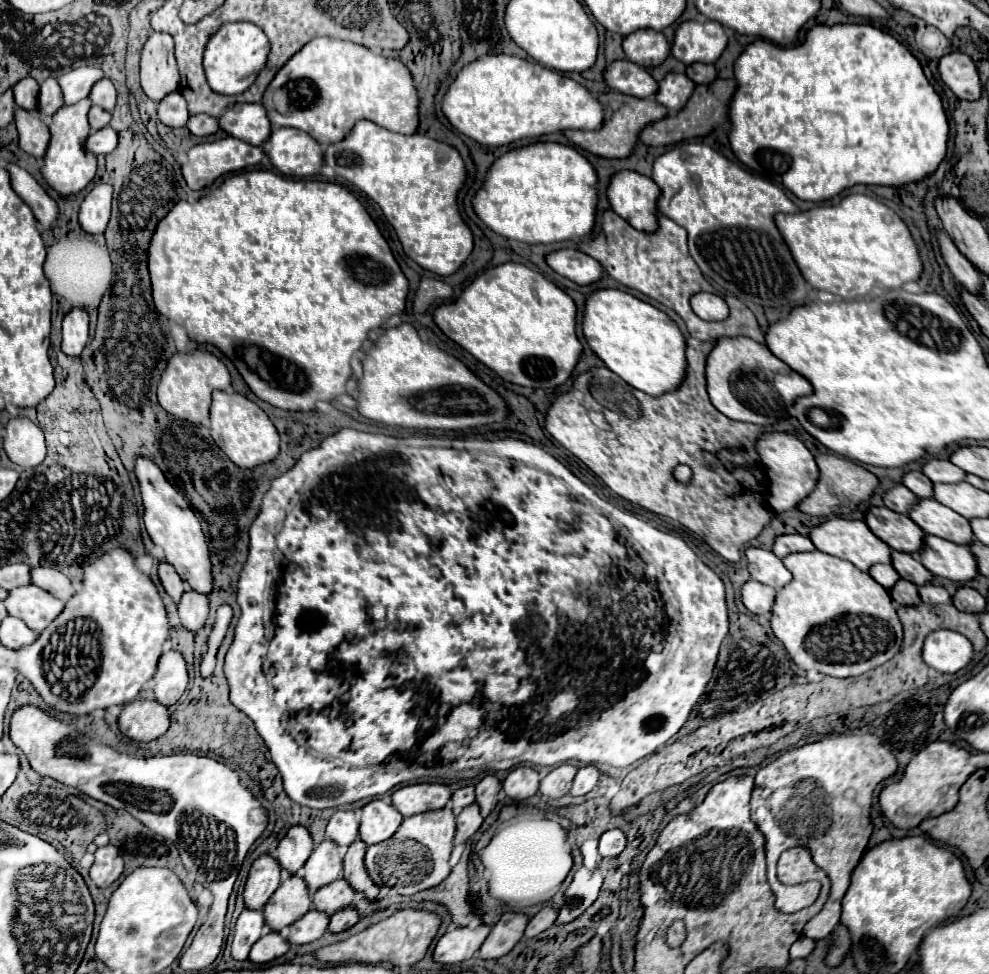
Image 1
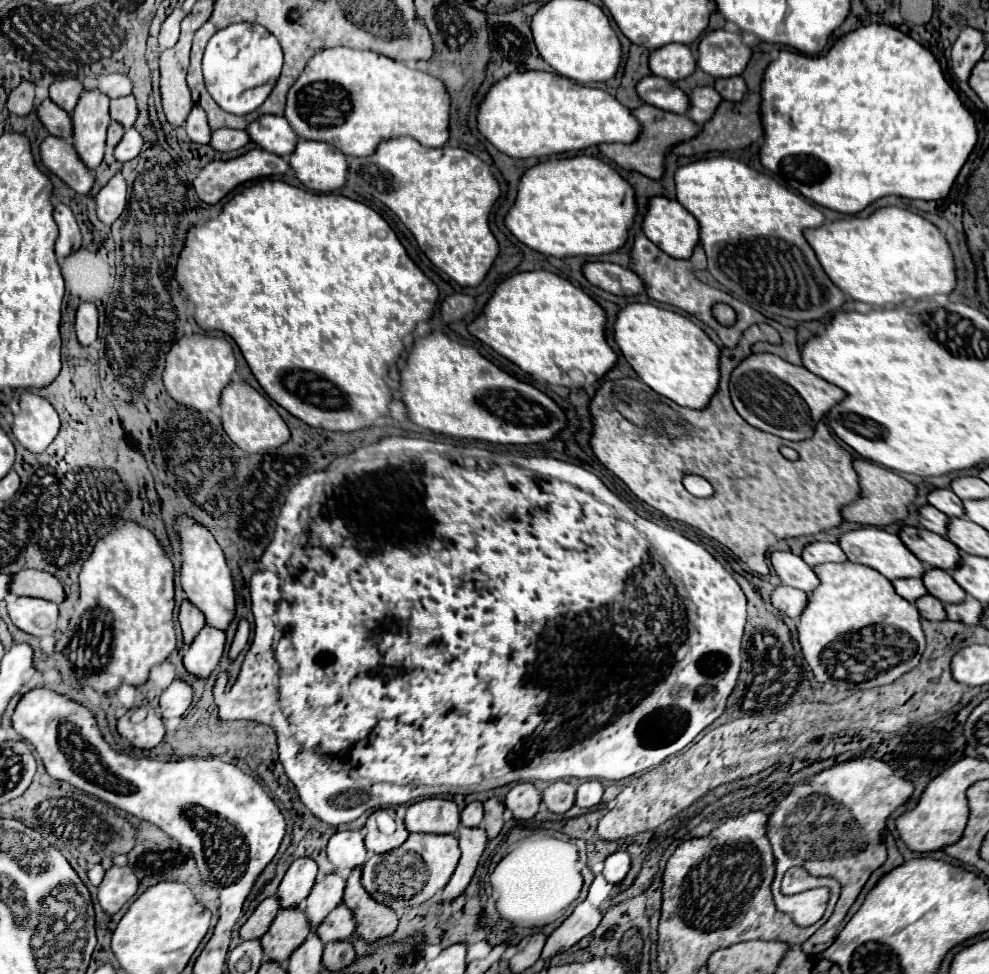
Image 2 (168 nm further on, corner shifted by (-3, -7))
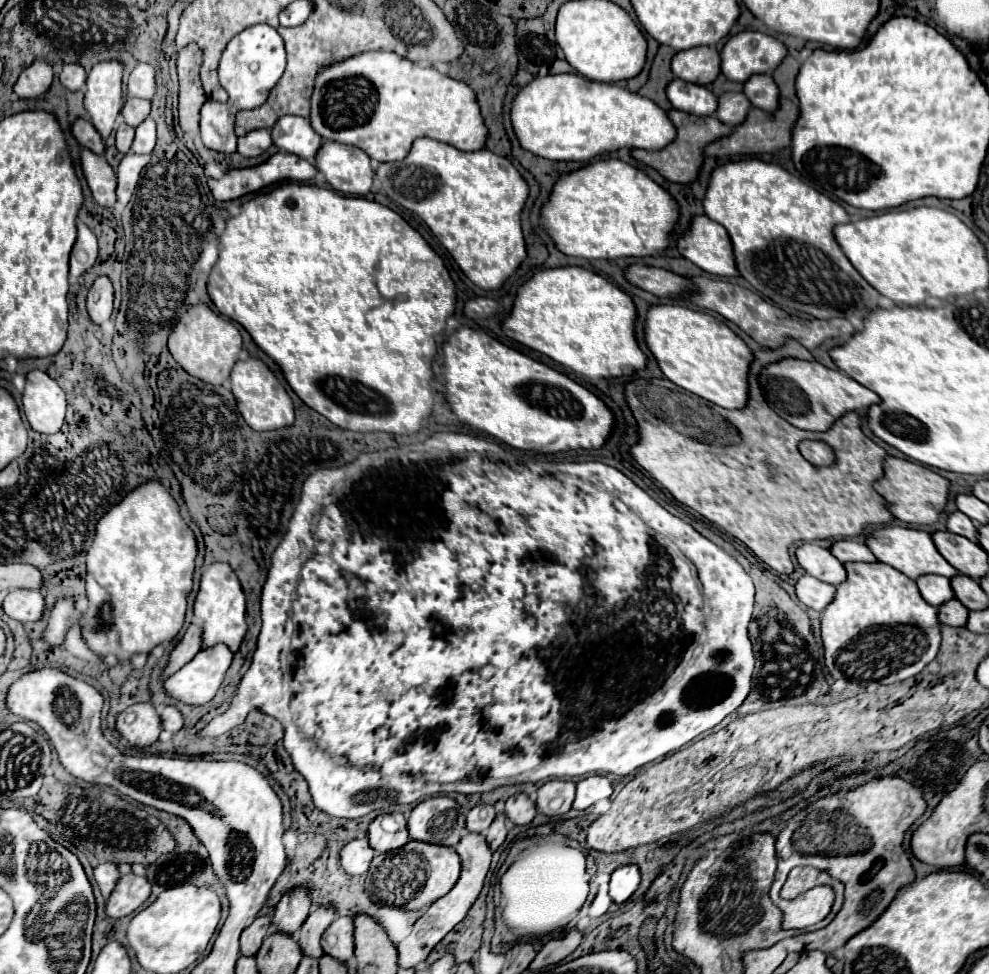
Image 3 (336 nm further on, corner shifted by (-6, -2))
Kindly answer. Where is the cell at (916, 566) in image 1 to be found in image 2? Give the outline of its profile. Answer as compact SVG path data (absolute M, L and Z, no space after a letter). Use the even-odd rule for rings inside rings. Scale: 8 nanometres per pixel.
M929 568L927 572L923 572L921 580L923 580L927 592L931 596L939 598L945 604L949 604L949 602L961 602L965 598L963 588L959 588L959 584L949 576L947 570Z

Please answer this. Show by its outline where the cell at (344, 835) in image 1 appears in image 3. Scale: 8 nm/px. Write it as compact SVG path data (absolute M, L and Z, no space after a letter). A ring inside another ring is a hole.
M354 839L342 849L342 867L350 875L364 875L370 867L370 861L374 857L372 847L368 845L368 839Z

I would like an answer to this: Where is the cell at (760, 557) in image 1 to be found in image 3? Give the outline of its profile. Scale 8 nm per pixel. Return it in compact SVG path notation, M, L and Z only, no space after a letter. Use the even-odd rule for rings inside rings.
M802 543L796 549L796 557L800 567L806 569L808 575L824 579L830 585L840 585L846 581L846 569L844 563L838 561L828 547L820 547L814 543Z

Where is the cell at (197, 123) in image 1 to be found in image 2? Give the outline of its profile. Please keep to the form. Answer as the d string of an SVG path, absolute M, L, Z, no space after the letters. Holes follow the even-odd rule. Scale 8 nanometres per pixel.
M217 128L211 130L211 148L219 152L229 152L245 146L249 142L247 132L243 130L233 130L233 128Z

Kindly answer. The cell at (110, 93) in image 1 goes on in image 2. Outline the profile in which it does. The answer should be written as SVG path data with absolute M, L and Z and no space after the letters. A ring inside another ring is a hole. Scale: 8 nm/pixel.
M133 96L113 98L111 104L109 104L109 112L111 112L111 120L117 120L125 128L131 128L133 122L135 122L135 118L137 118L135 98Z

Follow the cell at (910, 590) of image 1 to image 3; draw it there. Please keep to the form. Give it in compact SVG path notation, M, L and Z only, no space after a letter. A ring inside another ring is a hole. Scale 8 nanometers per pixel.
M950 599L940 609L940 623L950 627L966 627L966 615L970 613L968 607L958 603L958 599Z

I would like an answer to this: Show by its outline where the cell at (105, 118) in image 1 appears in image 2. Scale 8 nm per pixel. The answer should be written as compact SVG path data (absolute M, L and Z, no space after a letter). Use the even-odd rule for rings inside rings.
M111 122L109 128L107 128L107 146L109 146L109 150L115 148L115 144L121 140L121 136L123 136L123 126L119 122Z

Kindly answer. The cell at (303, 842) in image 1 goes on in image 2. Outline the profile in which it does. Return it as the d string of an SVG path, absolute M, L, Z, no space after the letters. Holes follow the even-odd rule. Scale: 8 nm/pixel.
M301 856L301 858L293 860L293 864L287 868L287 872L279 884L277 898L279 898L281 906L283 908L299 906L299 902L305 900L307 894L311 892L311 888L315 884L315 876L317 876L315 860L311 860L309 856Z

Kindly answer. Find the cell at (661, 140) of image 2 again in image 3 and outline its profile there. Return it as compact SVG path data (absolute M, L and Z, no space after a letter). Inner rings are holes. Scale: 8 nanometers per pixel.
M670 111L670 119L678 129L678 137L674 143L670 143L668 147L660 149L660 151L642 151L642 149L632 149L632 157L654 167L662 177L676 181L676 183L694 183L698 179L698 173L702 169L704 163L704 147L708 143L714 143L714 139L722 139L726 135L730 135L730 127L726 127L718 117L696 117L684 111Z

